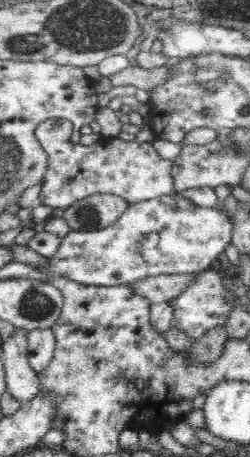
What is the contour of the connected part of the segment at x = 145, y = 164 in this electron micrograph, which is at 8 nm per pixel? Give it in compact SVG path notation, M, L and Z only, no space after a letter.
M64 118L40 122L35 135L47 152L47 168L39 200L56 213L92 194L115 194L129 205L175 194L173 162L163 159L152 142L124 141L116 137L100 137L89 146L74 142L74 126Z

